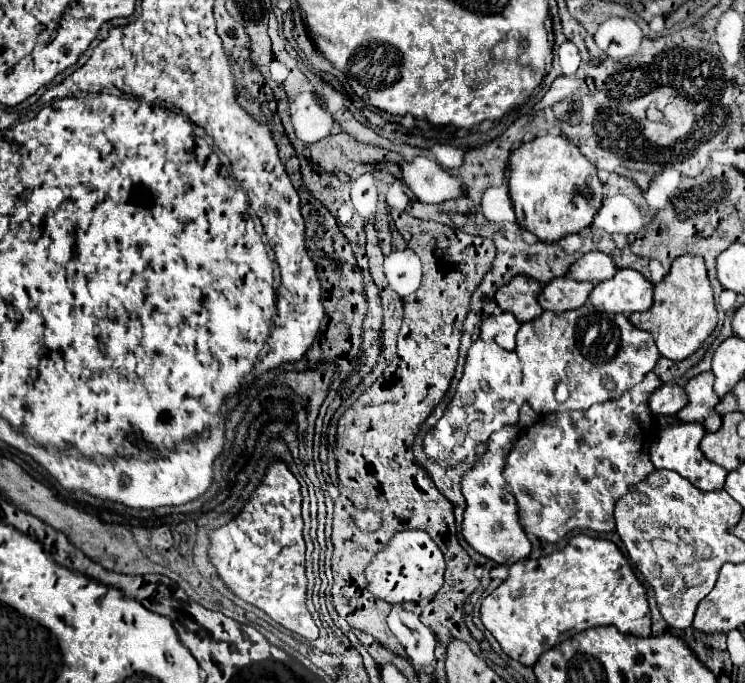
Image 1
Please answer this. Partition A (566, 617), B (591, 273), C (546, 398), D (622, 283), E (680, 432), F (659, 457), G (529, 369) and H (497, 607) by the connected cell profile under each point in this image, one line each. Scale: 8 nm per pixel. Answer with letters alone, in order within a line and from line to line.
A H
B
C G
D
E F

